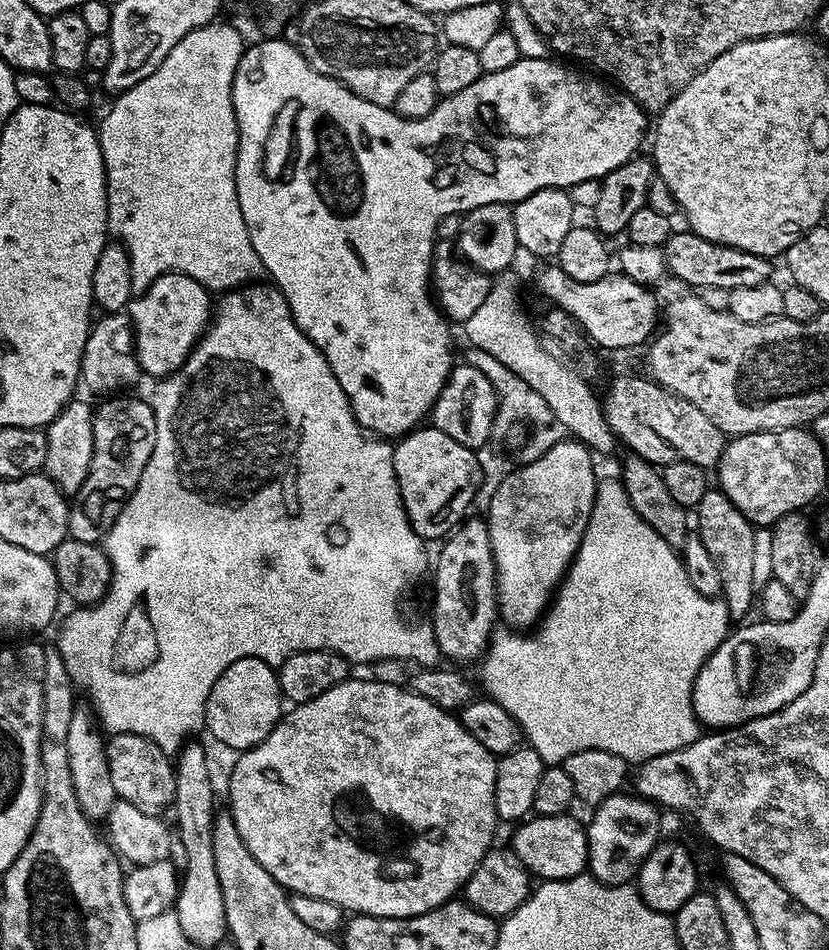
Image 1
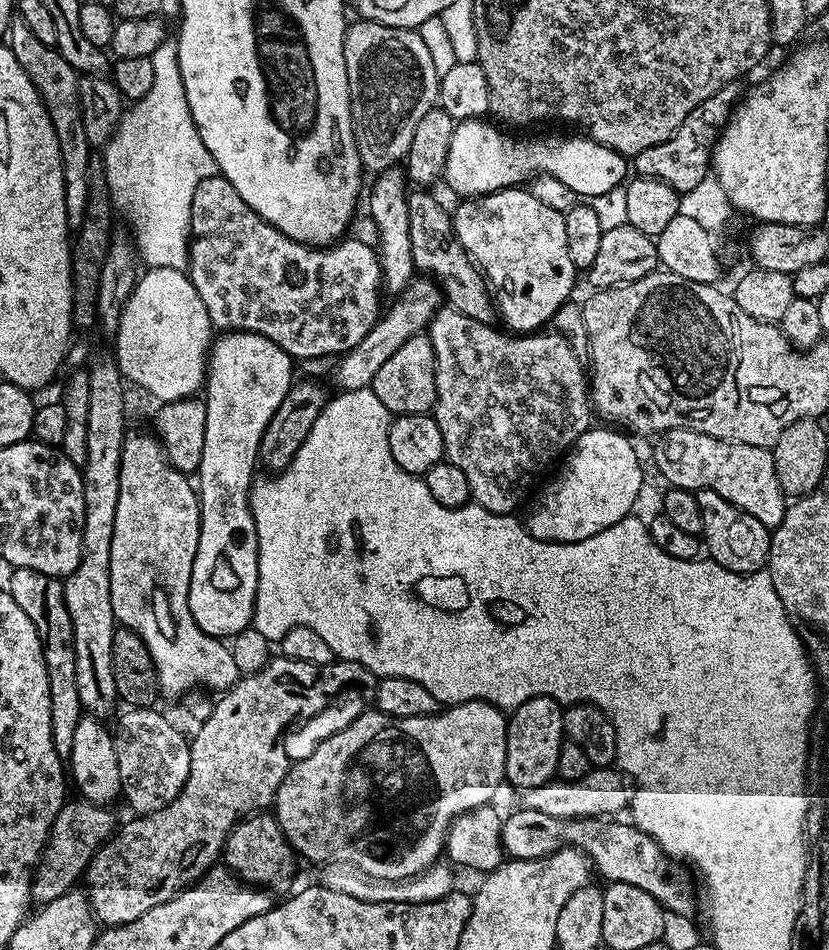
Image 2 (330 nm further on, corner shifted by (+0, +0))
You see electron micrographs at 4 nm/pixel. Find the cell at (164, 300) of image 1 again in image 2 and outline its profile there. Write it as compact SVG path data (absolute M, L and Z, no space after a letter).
M224 330L213 339L211 348L208 349L208 370L206 373L206 430L202 438L202 462L196 471L196 486L200 497L200 528L198 550L195 551L194 566L191 567L190 594L188 601L190 602L190 610L194 616L194 620L198 622L198 626L208 636L217 638L233 637L240 631L249 627L255 617L256 609L256 592L257 592L257 572L258 572L258 550L257 550L257 524L254 522L254 516L251 506L251 489L254 483L252 474L257 471L258 461L260 459L260 443L262 442L262 434L266 434L266 426L270 426L270 418L274 418L274 414L278 410L278 406L282 406L282 398L286 398L286 394L292 389L294 383L294 375L292 376L293 357L286 354L286 350L282 350L282 346L278 346L274 342L270 342L270 338L266 338L262 334L254 334L253 332L234 332Z

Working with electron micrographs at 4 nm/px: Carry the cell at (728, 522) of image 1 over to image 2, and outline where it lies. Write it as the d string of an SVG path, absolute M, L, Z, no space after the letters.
M714 490L696 493L698 510L702 510L702 544L707 555L718 566L731 572L759 572L768 563L768 547L772 541L770 530L754 518L754 514L746 514L738 506L726 502L722 494L714 494Z

